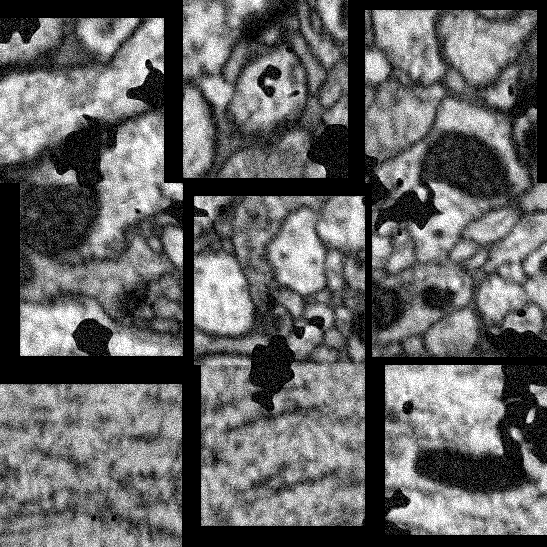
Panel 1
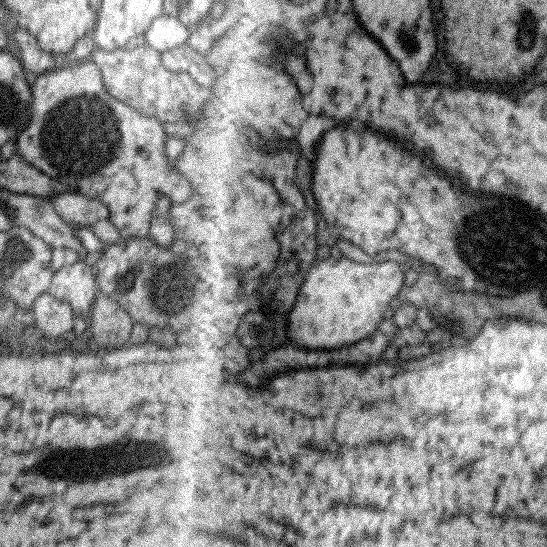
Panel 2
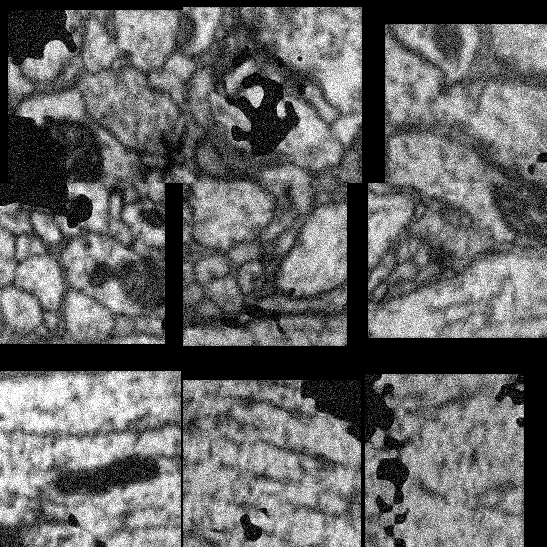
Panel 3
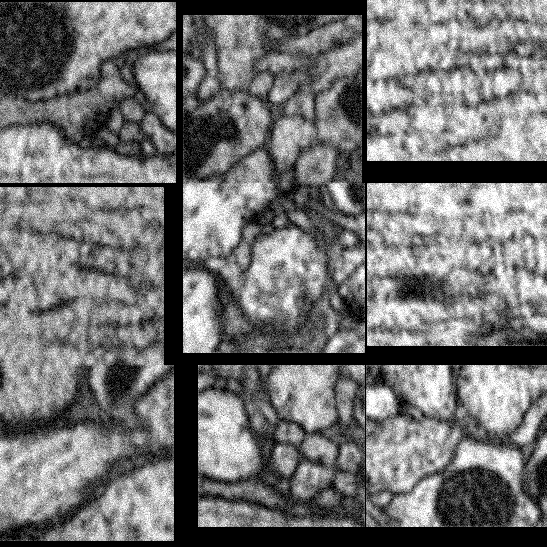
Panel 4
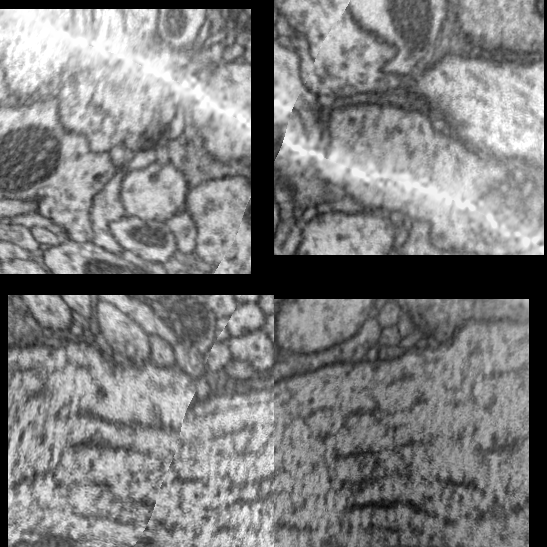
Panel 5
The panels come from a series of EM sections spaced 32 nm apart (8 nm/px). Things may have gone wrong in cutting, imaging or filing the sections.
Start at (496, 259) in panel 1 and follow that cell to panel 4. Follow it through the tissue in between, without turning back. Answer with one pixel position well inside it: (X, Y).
(351, 60)

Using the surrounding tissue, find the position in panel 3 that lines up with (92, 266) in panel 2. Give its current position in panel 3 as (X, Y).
(57, 260)

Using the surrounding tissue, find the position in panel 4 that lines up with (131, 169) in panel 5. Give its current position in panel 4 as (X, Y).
(371, 512)

